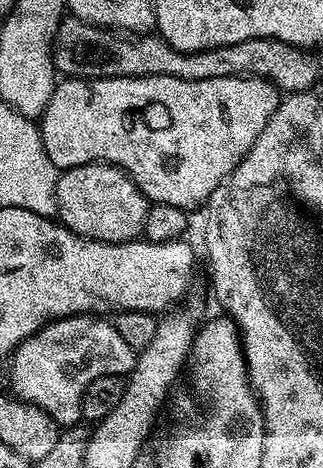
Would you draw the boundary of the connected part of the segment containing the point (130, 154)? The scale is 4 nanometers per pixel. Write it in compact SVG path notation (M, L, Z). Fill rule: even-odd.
M147 74L141 78L64 78L57 81L54 92L50 96L50 104L46 104L46 112L38 119L42 144L46 148L46 156L63 172L91 162L109 162L112 166L118 166L125 174L128 174L134 184L146 195L149 203L174 204L174 208L195 211L195 206L203 207L208 198L236 170L236 165L254 148L254 140L262 136L262 128L270 124L270 116L278 108L282 94L277 90L273 82L267 78L215 78L214 80L182 80L174 76L154 76Z

